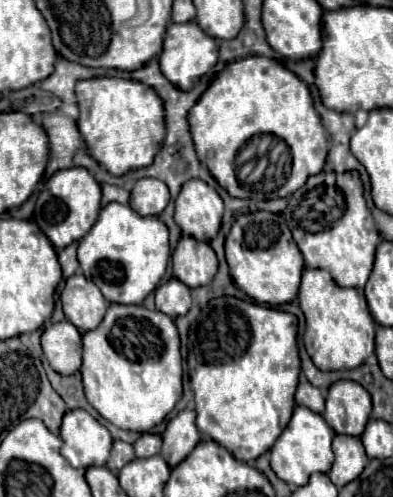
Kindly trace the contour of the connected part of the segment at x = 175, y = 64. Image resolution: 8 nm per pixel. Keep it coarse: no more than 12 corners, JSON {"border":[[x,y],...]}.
{"border":[[195,21],[171,23],[159,53],[163,75],[193,87],[219,47]]}

